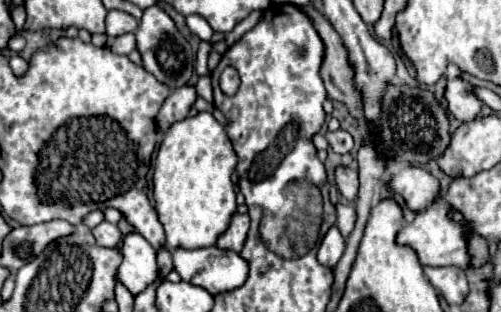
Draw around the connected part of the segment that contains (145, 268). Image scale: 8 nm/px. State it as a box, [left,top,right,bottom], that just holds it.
[118,232,158,294]

